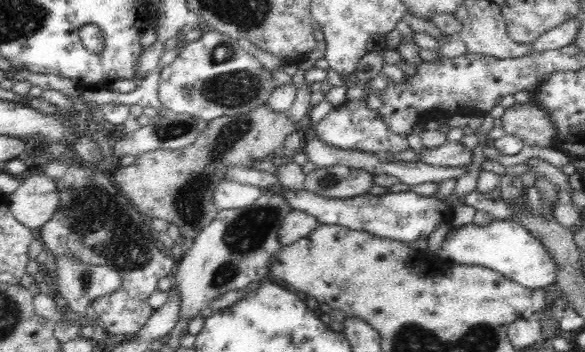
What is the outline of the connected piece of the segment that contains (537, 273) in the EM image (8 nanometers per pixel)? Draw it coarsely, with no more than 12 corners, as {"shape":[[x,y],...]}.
{"shape":[[516,220],[453,228],[436,255],[548,289],[558,266]]}

